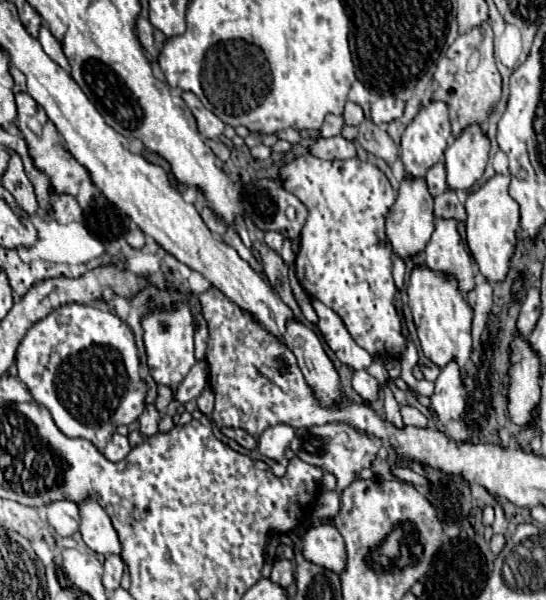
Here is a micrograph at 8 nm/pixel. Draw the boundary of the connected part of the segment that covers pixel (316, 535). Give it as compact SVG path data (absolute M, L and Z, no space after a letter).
M331 525L309 527L297 543L297 549L307 561L335 573L341 573L345 567L345 543L339 531Z

